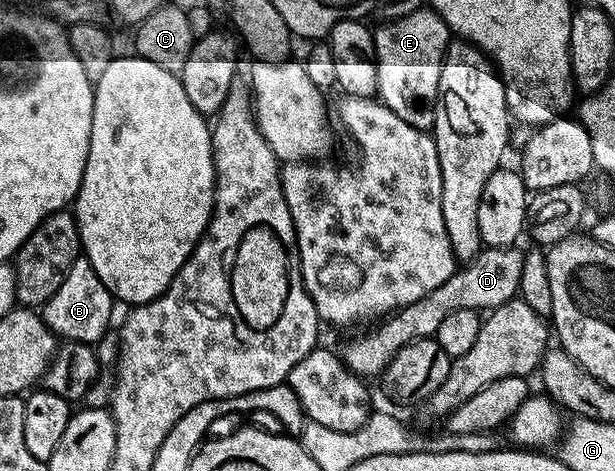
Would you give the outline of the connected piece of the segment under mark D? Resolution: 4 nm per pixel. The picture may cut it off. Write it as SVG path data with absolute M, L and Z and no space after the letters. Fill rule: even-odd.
M520 245L485 246L474 258L468 259L453 273L451 280L446 280L435 288L435 292L427 292L415 304L407 304L384 319L370 334L349 342L343 349L343 361L352 374L366 380L376 379L385 373L387 364L395 356L399 348L411 344L420 338L431 338L436 335L439 324L451 312L459 312L459 308L467 308L478 312L488 312L507 304L518 297L519 280L523 276L523 260L525 250Z

